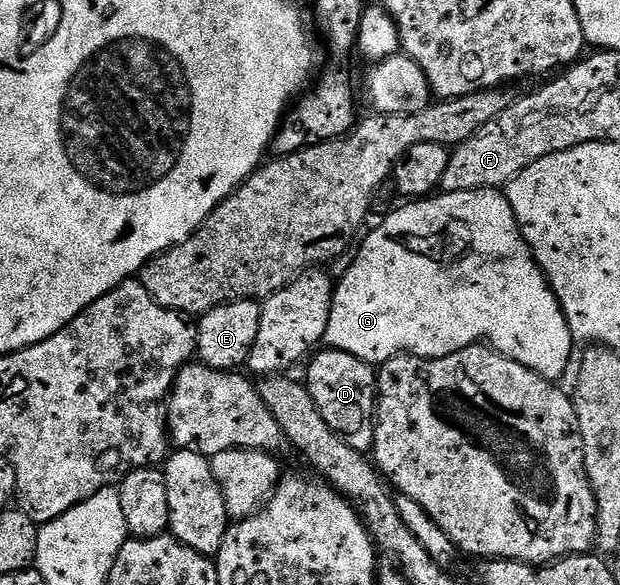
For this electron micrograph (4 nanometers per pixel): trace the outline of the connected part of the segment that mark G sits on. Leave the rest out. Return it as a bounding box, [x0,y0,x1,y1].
[323,188,577,380]

